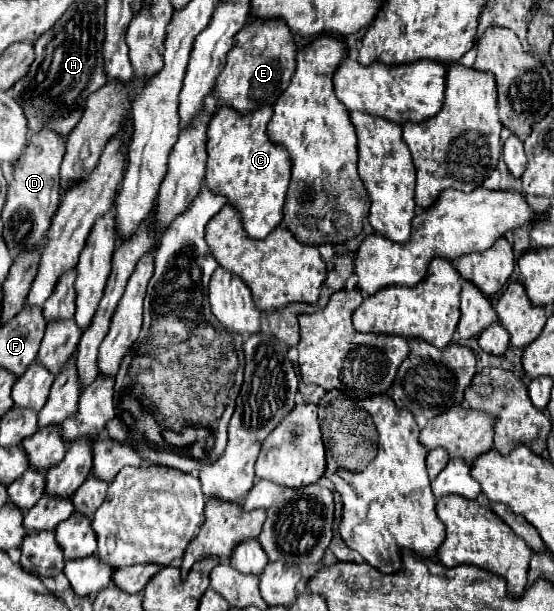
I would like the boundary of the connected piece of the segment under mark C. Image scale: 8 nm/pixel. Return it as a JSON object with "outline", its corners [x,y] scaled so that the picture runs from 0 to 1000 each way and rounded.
{"outline":[[[401,170],[390,187],[379,196],[375,206],[375,265],[372,265],[372,291],[368,301],[401,321],[412,324],[412,331],[437,350],[440,376],[451,390],[477,390],[487,383],[505,363],[509,363],[509,337],[523,298],[523,255],[516,242],[491,232],[480,219],[480,203],[491,190],[491,177],[466,177],[448,187],[433,187],[415,170]]]}

